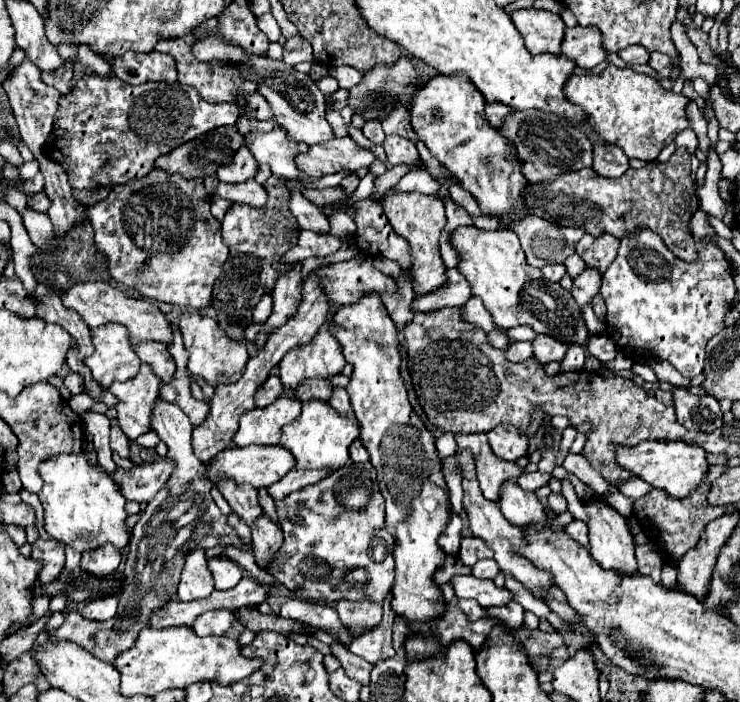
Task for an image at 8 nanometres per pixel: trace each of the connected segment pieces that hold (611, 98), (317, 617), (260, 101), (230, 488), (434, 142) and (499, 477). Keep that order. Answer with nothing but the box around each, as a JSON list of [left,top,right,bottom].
[[564,66,690,160],[280,598,352,644],[242,92,272,120],[218,480,262,524],[410,74,530,226],[456,434,522,500]]

